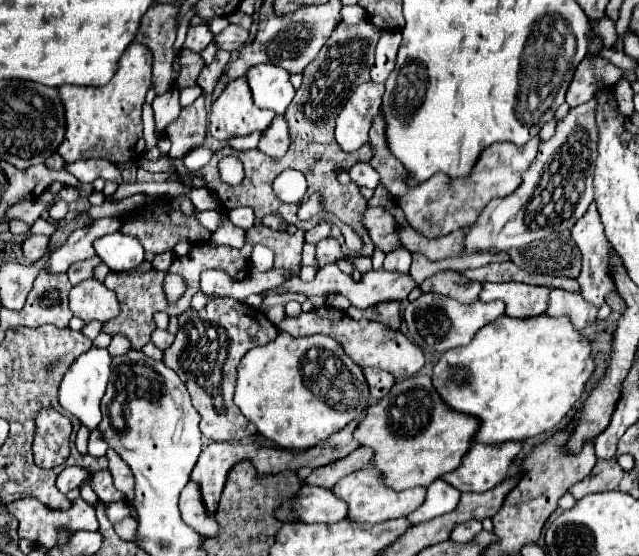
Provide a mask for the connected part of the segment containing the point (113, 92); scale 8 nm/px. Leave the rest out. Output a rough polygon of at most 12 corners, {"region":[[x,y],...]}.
{"region":[[131,43],[103,87],[63,85],[61,157],[145,153],[153,59]]}

